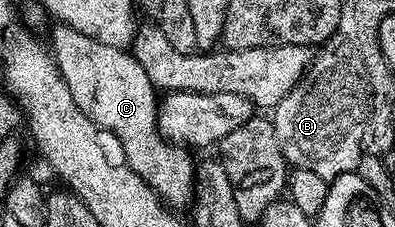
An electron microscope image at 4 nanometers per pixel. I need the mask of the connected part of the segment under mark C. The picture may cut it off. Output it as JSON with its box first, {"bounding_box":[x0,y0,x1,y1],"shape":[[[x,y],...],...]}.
{"bounding_box":[48,24,196,207],"shape":[[[58,24],[53,28],[48,46],[80,112],[120,140],[132,172],[145,180],[167,206],[189,207],[194,197],[196,162],[190,159],[189,149],[167,142],[159,132],[160,102],[157,97],[154,99],[156,88],[148,80],[148,72],[121,46],[100,44],[98,38],[84,36],[71,26]]]}

